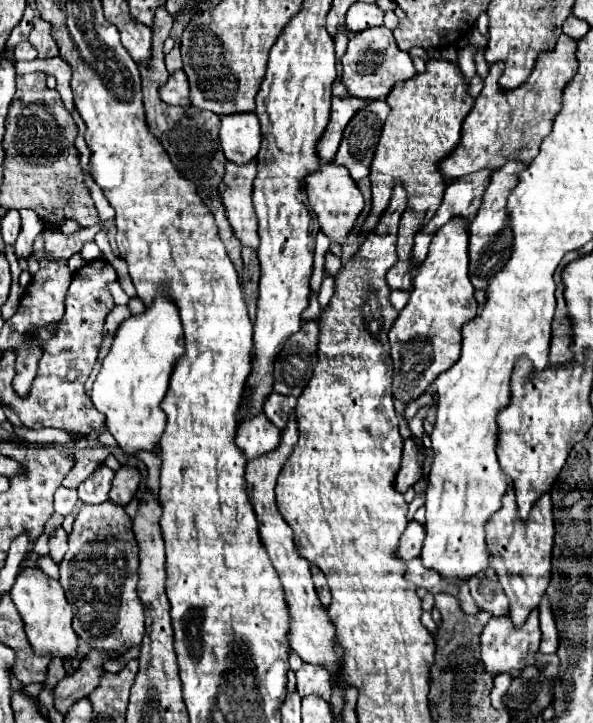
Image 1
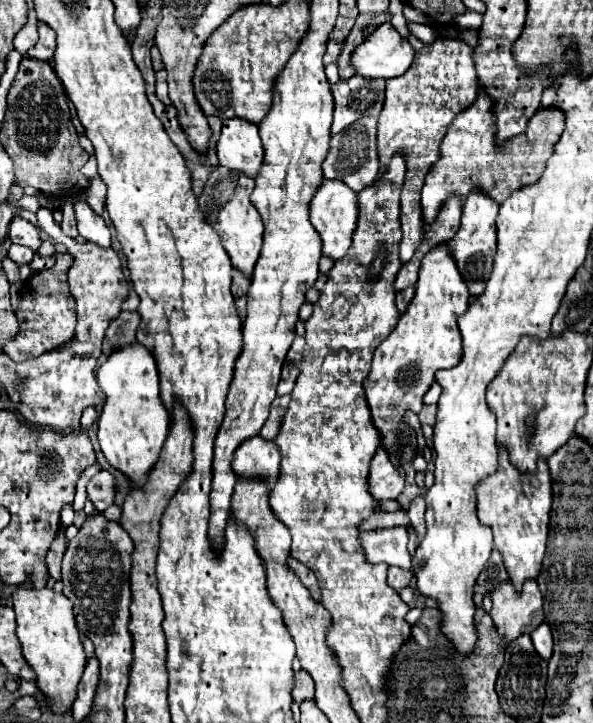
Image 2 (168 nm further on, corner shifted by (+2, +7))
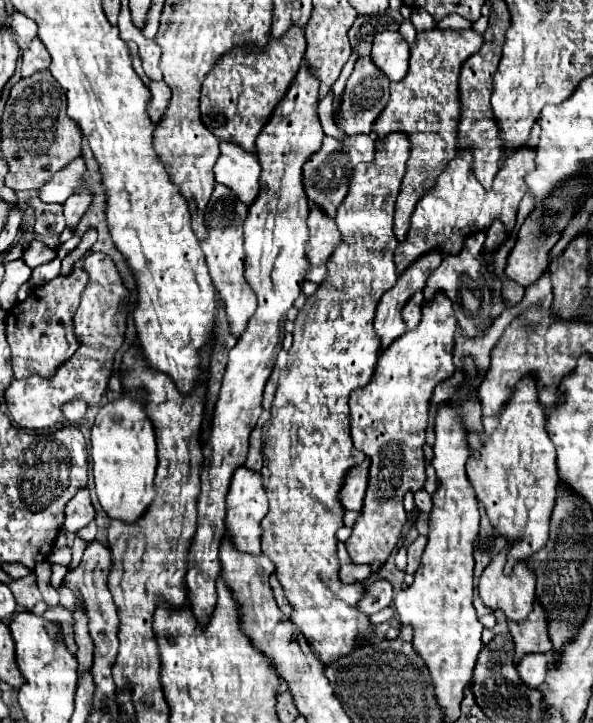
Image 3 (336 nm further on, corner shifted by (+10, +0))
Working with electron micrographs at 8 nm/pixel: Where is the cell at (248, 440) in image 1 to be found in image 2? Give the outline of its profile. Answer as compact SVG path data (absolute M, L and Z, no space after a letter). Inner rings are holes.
M254 436L246 440L234 454L232 470L238 478L244 480L260 480L266 484L268 492L278 480L278 468L280 468L280 452L278 446L270 440L262 440L260 436Z

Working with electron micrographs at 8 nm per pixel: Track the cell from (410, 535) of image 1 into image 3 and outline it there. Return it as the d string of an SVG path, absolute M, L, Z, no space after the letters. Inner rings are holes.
M338 543L338 557L340 557L340 563L342 563L342 571L340 571L342 583L354 583L354 581L364 581L364 579L372 577L372 565L352 563L344 543Z

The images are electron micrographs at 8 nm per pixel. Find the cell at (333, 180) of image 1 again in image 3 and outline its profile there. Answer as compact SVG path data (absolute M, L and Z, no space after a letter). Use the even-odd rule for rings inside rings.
M312 205L310 209L308 229L310 229L310 241L306 247L306 255L310 259L310 271L306 273L306 279L322 283L328 275L326 263L336 251L336 247L342 243L342 235L334 219L328 217L318 205Z

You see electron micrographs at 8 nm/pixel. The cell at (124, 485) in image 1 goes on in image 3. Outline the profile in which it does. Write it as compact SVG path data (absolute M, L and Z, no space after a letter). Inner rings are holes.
M80 489L74 499L70 499L70 503L66 505L66 521L64 521L64 529L68 533L76 533L78 529L86 527L90 521L96 519L96 509L92 505L90 493L88 489Z

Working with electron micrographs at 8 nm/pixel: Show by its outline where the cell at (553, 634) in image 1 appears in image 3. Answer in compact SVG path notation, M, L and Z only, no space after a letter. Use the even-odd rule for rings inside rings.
M528 653L528 655L524 655L522 661L518 663L518 671L520 671L520 677L522 677L524 685L538 687L546 679L548 655L546 653Z

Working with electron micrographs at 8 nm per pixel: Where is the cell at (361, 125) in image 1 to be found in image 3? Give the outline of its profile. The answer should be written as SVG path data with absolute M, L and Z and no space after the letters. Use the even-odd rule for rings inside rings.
M360 133L360 135L346 135L344 139L324 137L322 149L318 153L314 153L306 161L306 167L304 167L304 187L306 187L308 199L318 203L326 211L326 215L334 217L338 205L346 197L354 163L374 161L374 145L376 145L376 141L374 141L374 137L370 133L368 135L364 135L364 133Z

